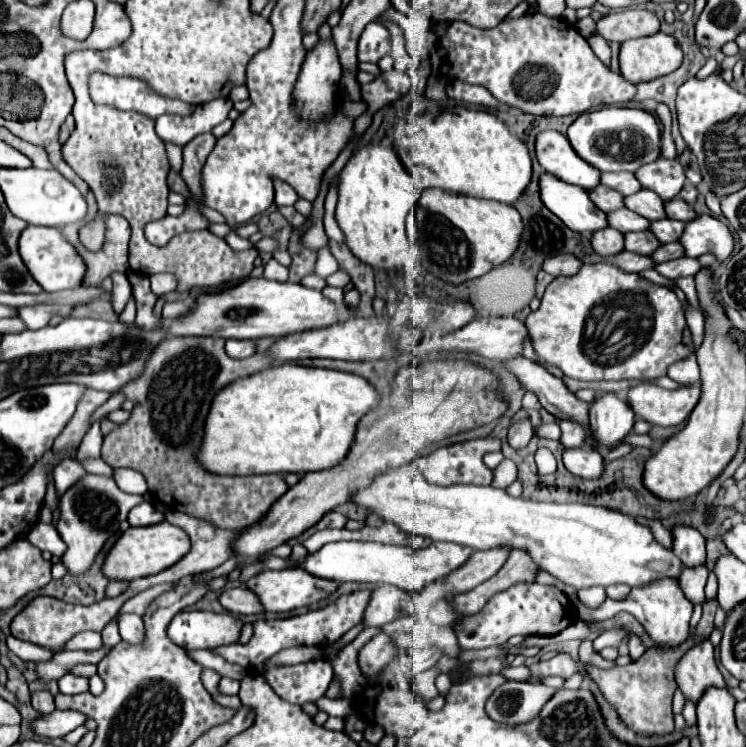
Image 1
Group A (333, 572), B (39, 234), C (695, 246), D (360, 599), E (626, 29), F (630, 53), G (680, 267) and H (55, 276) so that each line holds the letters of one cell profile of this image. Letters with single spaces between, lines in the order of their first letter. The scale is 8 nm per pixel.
A
B H
C
D
E
F
G

